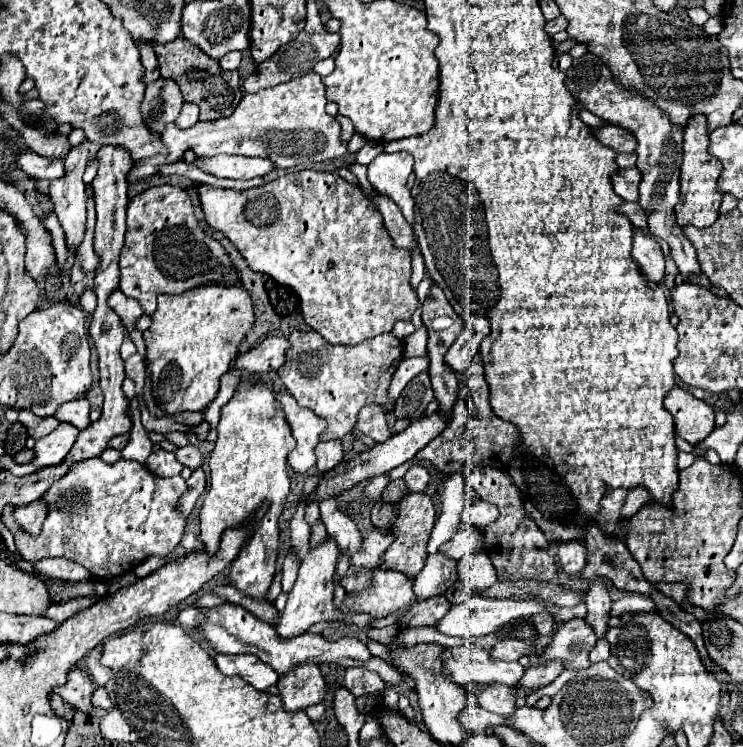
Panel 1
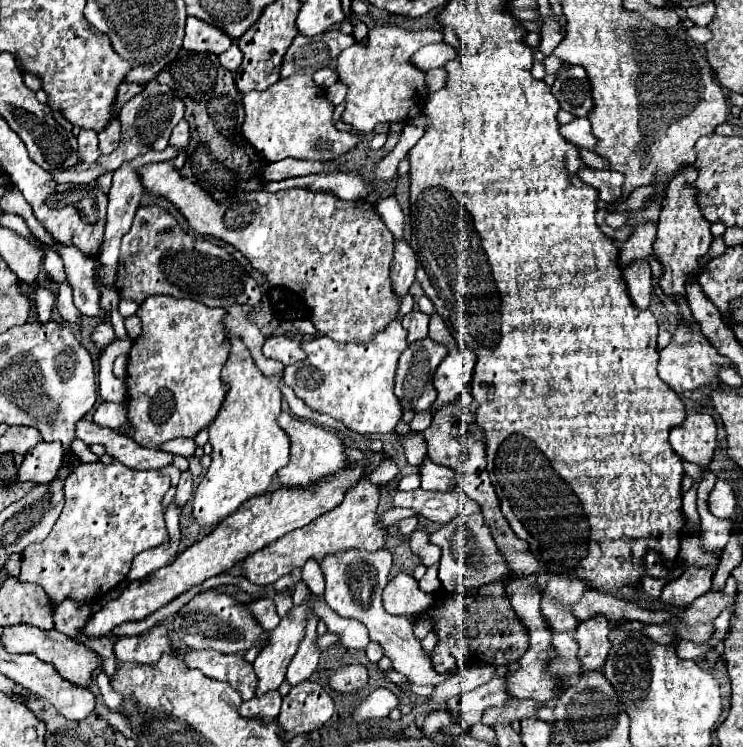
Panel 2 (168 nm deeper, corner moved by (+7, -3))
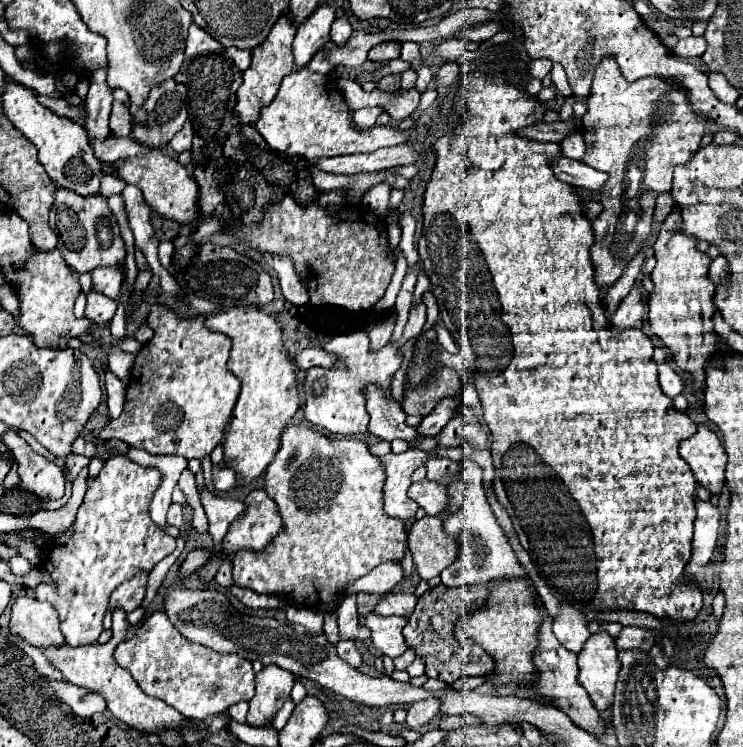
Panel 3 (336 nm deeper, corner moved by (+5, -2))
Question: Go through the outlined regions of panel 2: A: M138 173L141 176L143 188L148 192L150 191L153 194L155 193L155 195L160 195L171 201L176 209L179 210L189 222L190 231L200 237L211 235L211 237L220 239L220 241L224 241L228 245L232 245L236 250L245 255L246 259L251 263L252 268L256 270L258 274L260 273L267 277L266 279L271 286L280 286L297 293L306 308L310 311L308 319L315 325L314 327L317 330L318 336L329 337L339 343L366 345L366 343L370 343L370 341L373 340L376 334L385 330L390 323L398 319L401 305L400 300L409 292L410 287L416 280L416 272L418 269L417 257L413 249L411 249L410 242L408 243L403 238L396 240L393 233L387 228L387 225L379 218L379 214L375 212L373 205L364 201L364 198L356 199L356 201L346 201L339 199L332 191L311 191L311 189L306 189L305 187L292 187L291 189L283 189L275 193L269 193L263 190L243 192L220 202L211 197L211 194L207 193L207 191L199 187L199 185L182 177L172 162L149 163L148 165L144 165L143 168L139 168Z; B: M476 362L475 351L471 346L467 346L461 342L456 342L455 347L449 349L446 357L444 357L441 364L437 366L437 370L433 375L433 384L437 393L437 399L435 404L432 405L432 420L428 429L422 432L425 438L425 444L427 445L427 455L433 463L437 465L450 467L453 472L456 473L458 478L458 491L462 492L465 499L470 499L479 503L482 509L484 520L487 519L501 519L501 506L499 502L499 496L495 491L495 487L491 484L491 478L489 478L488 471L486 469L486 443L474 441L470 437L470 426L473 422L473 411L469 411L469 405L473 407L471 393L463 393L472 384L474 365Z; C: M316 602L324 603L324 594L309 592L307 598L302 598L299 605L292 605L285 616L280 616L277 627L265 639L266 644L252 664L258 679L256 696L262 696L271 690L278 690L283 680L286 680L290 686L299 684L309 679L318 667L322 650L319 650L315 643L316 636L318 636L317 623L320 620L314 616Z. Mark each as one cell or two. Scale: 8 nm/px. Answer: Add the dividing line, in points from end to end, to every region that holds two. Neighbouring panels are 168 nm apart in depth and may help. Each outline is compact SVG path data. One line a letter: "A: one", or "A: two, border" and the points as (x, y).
A: two, border (395, 239), (391, 252), (389, 273), (394, 291), (401, 298)
B: two, border (462, 393), (450, 402), (442, 404), (433, 412)
C: two, border (314, 617), (305, 625), (305, 635), (287, 663), (286, 679)

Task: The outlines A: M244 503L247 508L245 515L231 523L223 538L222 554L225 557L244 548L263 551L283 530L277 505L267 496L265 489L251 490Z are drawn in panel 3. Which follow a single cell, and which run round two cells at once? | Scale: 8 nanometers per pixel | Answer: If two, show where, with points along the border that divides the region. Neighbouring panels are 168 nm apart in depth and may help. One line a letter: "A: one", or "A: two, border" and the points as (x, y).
A: one

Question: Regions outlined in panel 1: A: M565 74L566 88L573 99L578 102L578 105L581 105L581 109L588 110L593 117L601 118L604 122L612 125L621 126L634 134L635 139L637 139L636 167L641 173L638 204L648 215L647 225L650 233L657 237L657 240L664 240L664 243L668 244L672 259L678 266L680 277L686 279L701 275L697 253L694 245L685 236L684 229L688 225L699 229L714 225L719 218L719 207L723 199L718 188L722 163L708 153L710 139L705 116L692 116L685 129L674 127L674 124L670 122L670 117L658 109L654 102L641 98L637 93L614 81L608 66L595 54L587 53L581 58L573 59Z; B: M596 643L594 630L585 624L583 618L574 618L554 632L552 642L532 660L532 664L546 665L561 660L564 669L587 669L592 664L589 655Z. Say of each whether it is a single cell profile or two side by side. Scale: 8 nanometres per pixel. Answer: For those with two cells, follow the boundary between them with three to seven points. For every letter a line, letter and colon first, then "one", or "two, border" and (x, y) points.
A: two, border (683, 129), (679, 195), (673, 207), (675, 223), (683, 230)
B: one

